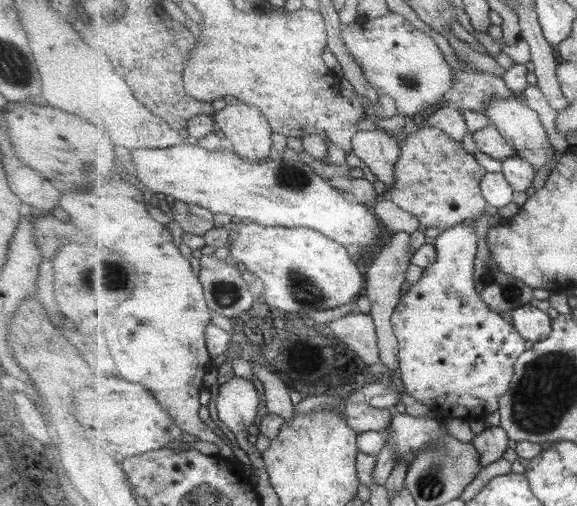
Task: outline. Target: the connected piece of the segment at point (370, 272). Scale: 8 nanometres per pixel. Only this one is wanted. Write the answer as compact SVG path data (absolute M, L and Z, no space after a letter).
M405 231L397 232L393 234L391 237L383 243L383 247L373 261L368 261L369 263L365 266L365 294L368 296L372 304L372 310L370 315L373 317L376 333L378 334L378 347L380 348L380 357L381 363L383 363L387 368L393 371L393 375L395 371L400 371L400 350L398 338L394 333L394 324L392 323L393 315L395 314L396 308L399 306L399 303L402 300L401 294L401 285L405 283L405 277L407 277L407 269L411 266L412 263L412 255L409 251L409 247L411 247L411 235Z

